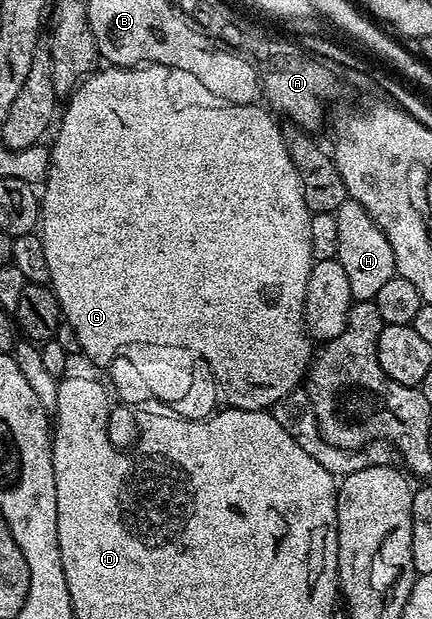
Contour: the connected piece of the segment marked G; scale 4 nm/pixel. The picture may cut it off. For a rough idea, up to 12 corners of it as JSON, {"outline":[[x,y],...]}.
{"outline":[[102,67],[40,189],[81,356],[312,360],[311,211],[261,104]]}

